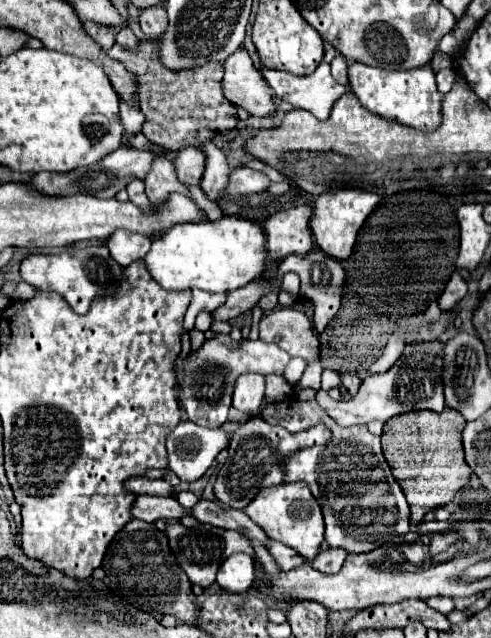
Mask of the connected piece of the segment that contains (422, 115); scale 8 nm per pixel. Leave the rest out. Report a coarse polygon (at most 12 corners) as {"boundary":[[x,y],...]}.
{"boundary":[[351,62],[349,82],[373,114],[423,132],[441,124],[431,66]]}

